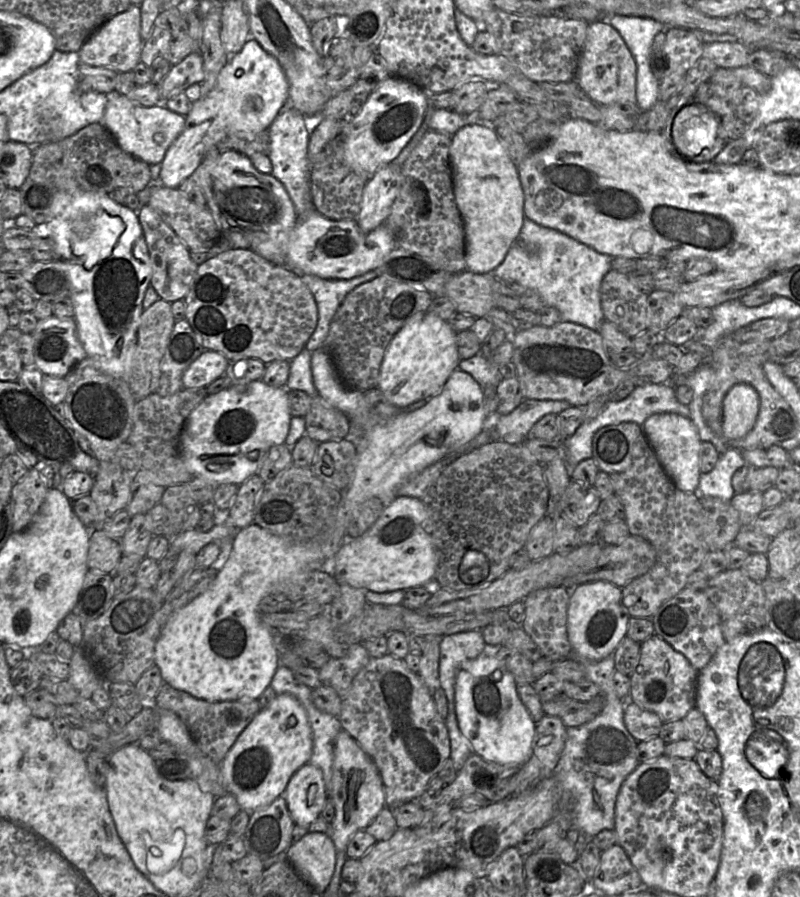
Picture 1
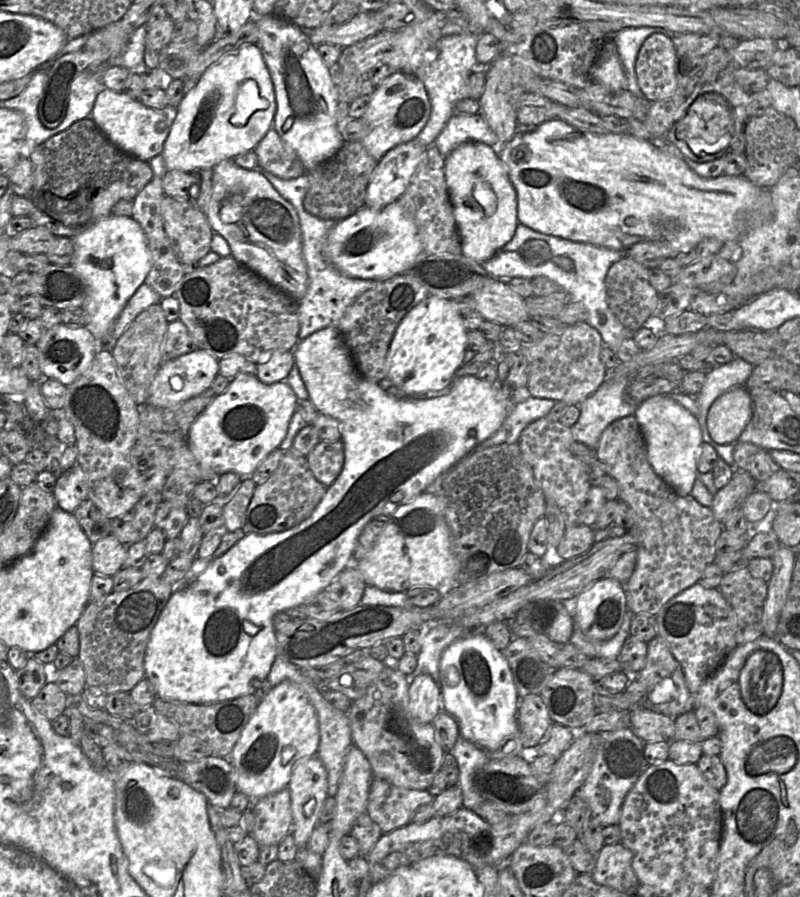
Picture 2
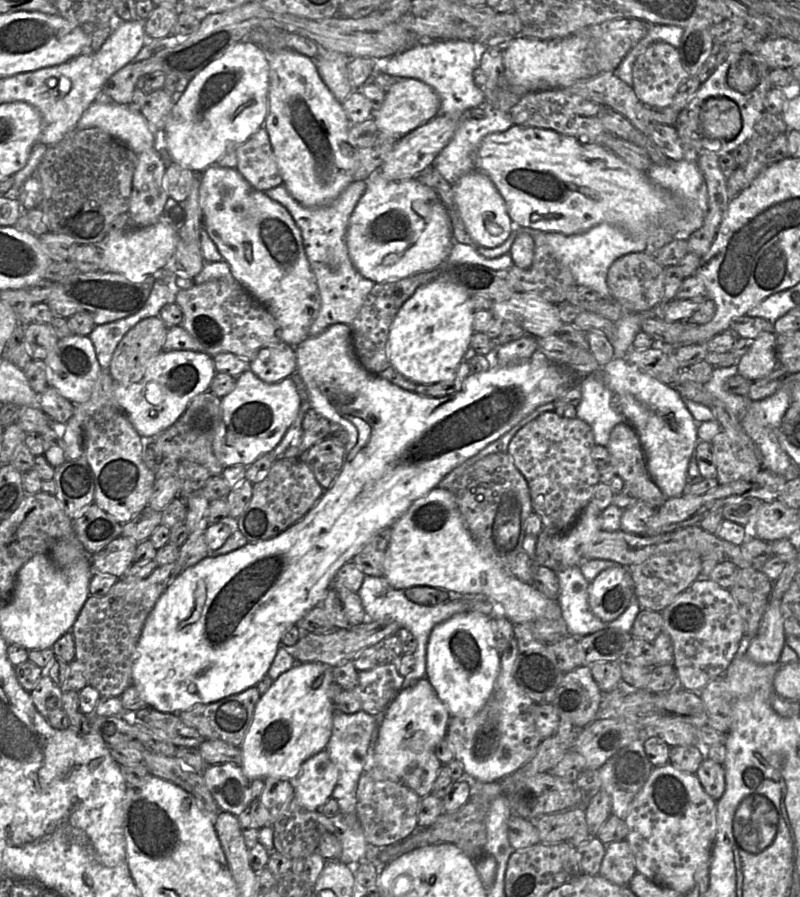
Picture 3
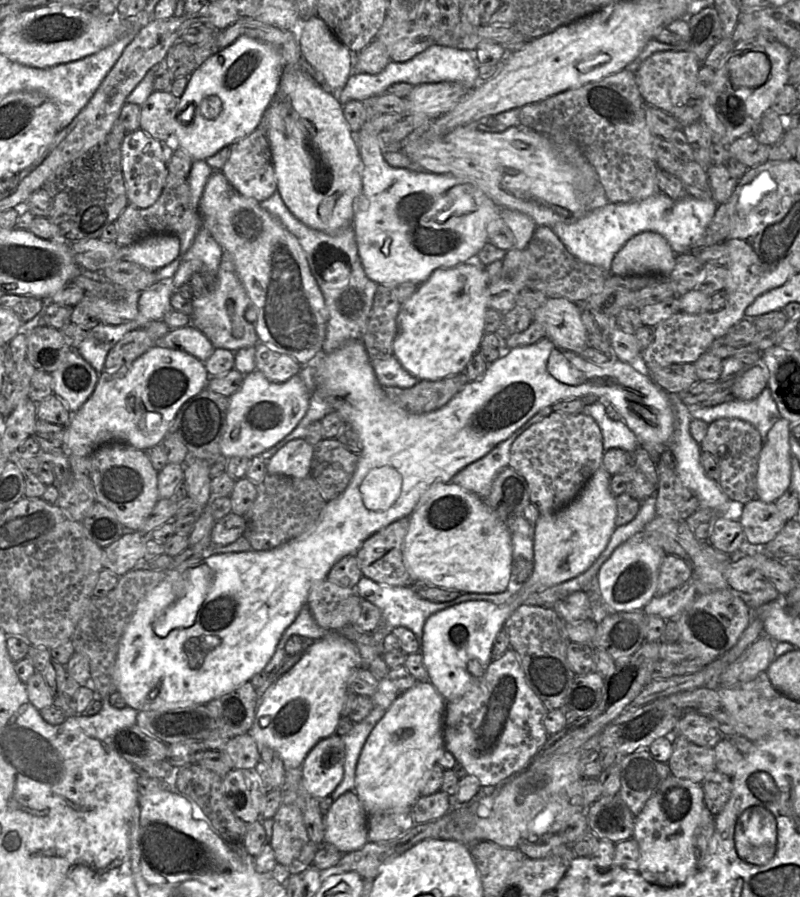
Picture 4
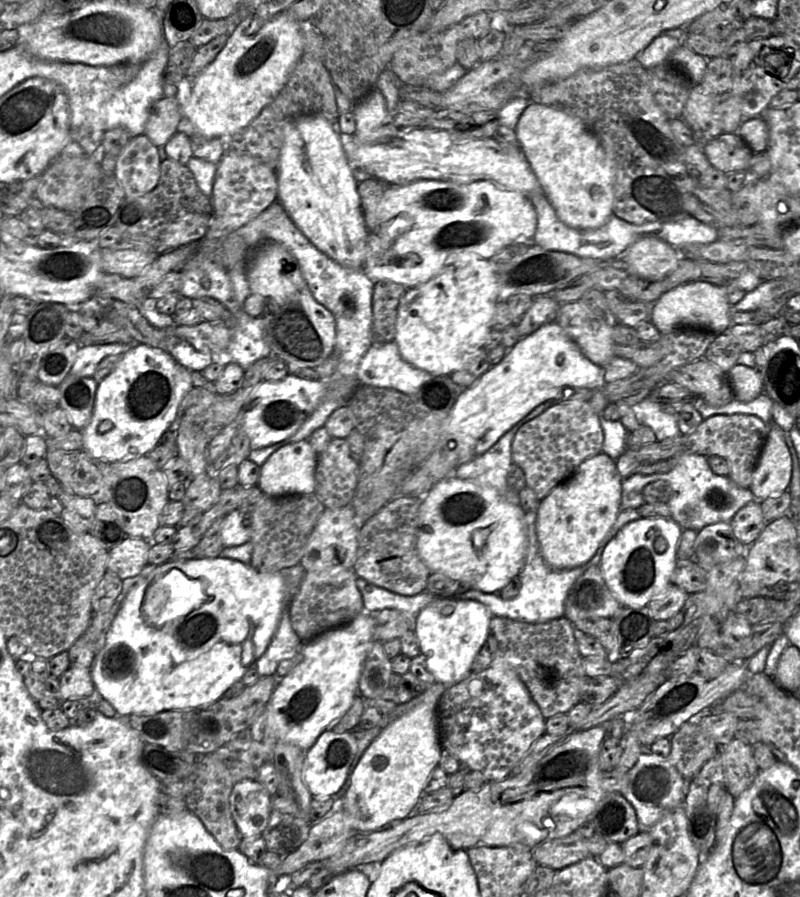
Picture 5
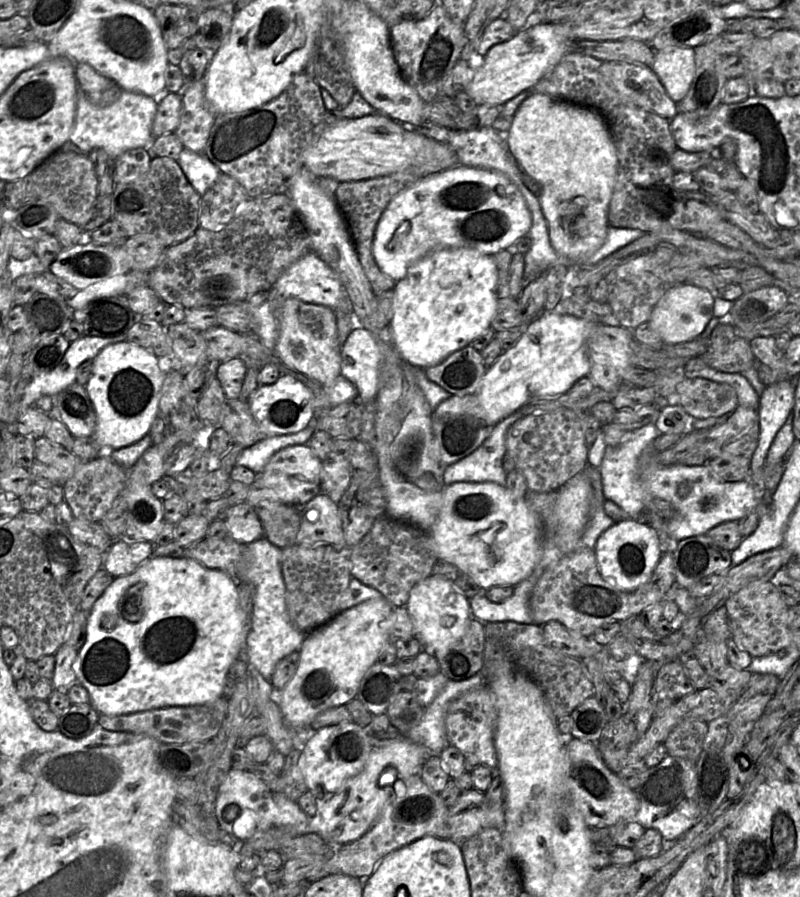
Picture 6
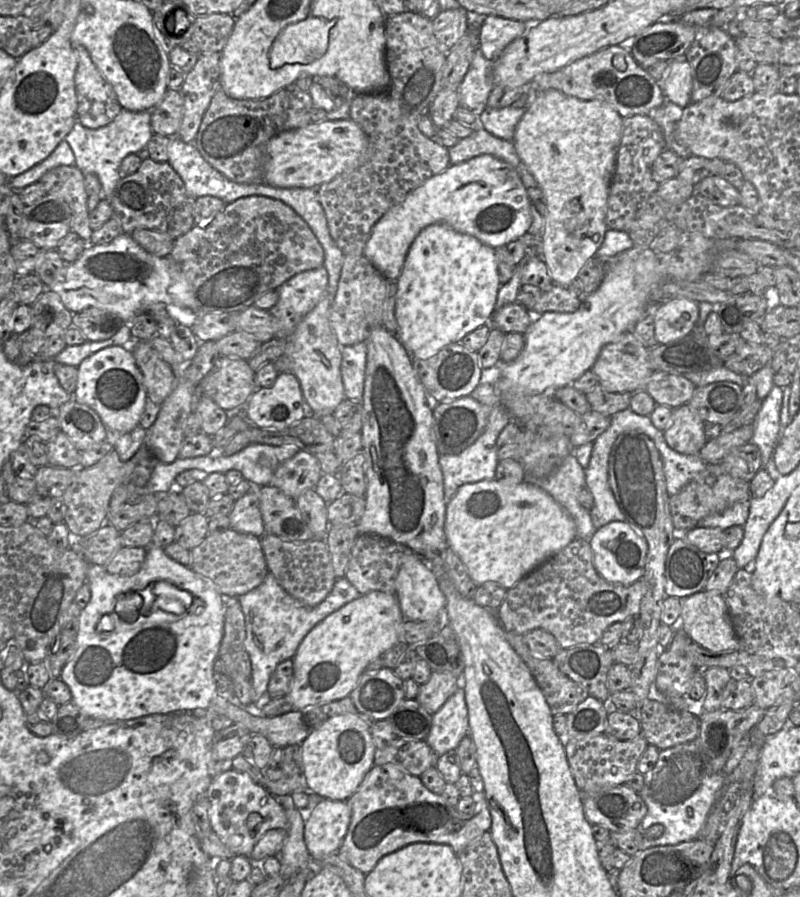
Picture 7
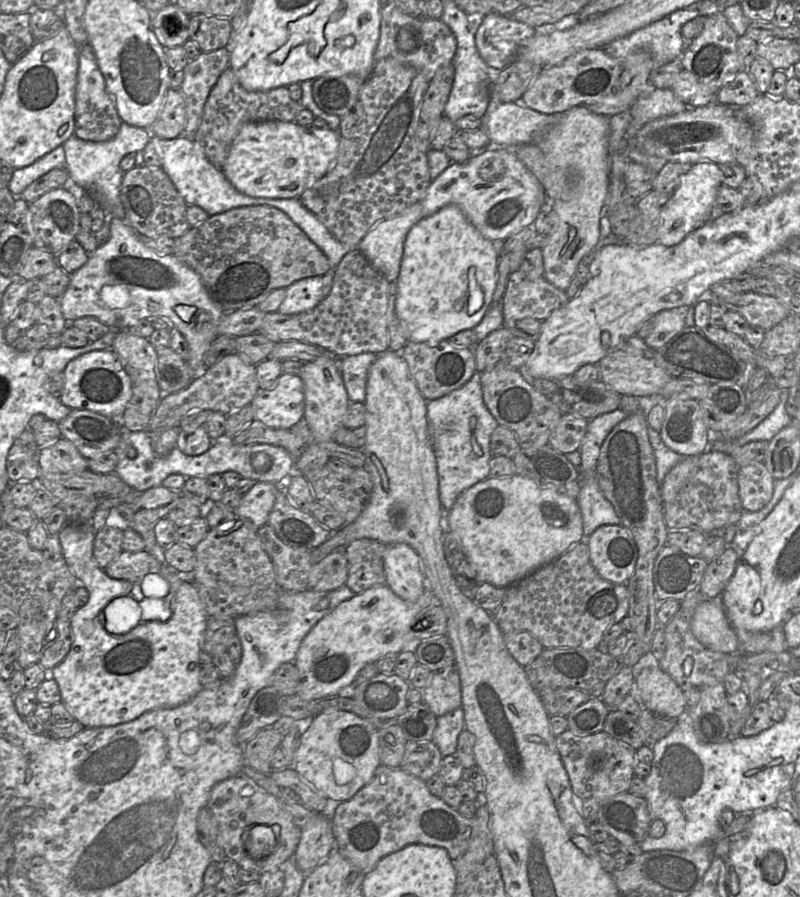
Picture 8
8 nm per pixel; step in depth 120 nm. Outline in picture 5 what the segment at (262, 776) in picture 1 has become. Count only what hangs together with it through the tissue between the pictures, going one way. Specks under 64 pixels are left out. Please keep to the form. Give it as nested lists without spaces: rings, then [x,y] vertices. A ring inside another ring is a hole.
[[[363,612],[347,624],[304,641],[306,644],[301,652],[301,660],[290,673],[279,678],[266,704],[269,726],[278,741],[294,744],[306,751],[330,724],[335,724],[345,714],[358,694],[364,663],[375,640],[374,631],[374,617],[371,613]]]

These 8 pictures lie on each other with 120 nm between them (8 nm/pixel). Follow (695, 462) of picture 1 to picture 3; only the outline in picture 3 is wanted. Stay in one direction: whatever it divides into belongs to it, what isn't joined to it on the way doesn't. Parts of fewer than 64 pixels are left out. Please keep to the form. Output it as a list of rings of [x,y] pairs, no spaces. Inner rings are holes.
[[[615,357],[599,368],[596,375],[619,397],[622,415],[639,437],[653,482],[667,498],[682,496],[688,483],[689,462],[699,442],[698,423],[686,408],[684,399],[674,388],[644,374],[626,359]]]

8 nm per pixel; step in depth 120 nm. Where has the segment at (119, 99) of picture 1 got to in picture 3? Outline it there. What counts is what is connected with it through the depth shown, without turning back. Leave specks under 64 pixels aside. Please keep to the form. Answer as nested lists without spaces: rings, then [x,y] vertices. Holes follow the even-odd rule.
[[[98,97],[84,112],[78,128],[98,128],[125,144],[134,153],[158,146],[155,131],[141,112]]]

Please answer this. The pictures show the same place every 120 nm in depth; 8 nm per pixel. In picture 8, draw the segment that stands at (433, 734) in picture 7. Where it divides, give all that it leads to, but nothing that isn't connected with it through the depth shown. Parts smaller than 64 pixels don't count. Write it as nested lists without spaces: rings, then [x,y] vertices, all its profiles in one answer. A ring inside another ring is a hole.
[[[462,707],[438,717],[432,741],[437,745],[443,757],[455,755],[459,735],[464,729]]]

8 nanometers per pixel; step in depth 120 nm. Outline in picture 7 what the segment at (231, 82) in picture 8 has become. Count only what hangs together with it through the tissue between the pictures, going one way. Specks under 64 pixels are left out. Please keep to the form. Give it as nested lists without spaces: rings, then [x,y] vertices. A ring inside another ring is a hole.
[[[296,83],[289,85],[275,94],[258,100],[234,99],[219,88],[213,95],[206,110],[194,145],[202,157],[228,179],[244,184],[263,184],[267,144],[271,138],[281,132],[303,128],[311,124],[310,110],[314,107],[308,91],[302,91]]]

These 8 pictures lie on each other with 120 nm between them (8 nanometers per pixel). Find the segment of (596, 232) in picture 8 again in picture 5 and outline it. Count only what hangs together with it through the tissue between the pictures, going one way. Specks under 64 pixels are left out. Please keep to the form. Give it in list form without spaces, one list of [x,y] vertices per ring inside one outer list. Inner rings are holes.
[[[535,101],[522,112],[515,133],[557,217],[573,228],[602,226],[613,212],[614,165],[597,136],[576,116]]]

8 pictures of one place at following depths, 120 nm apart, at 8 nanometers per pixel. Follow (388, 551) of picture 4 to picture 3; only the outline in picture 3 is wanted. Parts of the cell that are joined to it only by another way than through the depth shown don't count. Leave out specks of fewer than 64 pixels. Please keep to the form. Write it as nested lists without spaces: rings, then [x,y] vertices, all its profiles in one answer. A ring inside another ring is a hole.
[[[391,528],[376,533],[353,557],[353,562],[367,576],[384,577],[384,562],[390,543]]]

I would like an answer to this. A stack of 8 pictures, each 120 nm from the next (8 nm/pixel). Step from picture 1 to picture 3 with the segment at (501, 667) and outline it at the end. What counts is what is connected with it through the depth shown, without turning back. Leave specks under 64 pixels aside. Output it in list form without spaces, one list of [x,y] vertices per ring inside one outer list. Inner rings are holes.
[[[494,603],[490,616],[479,612],[459,613],[437,624],[431,631],[426,650],[426,676],[449,714],[470,718],[476,715],[489,700],[500,671],[501,654],[497,651],[491,618],[503,617],[505,611],[500,603]]]

